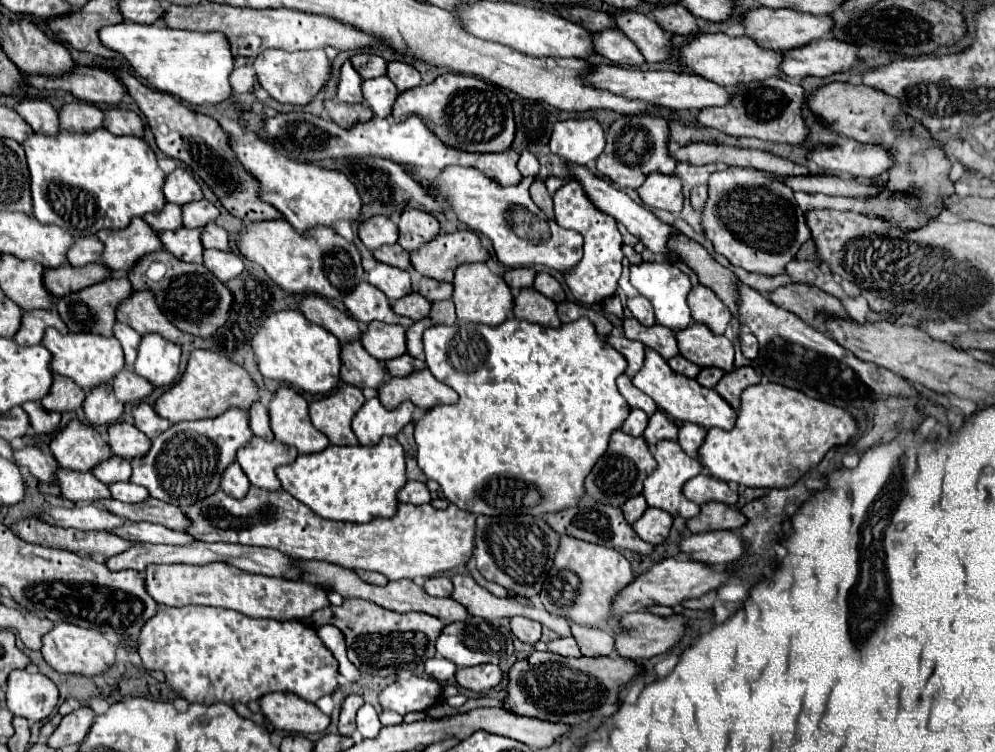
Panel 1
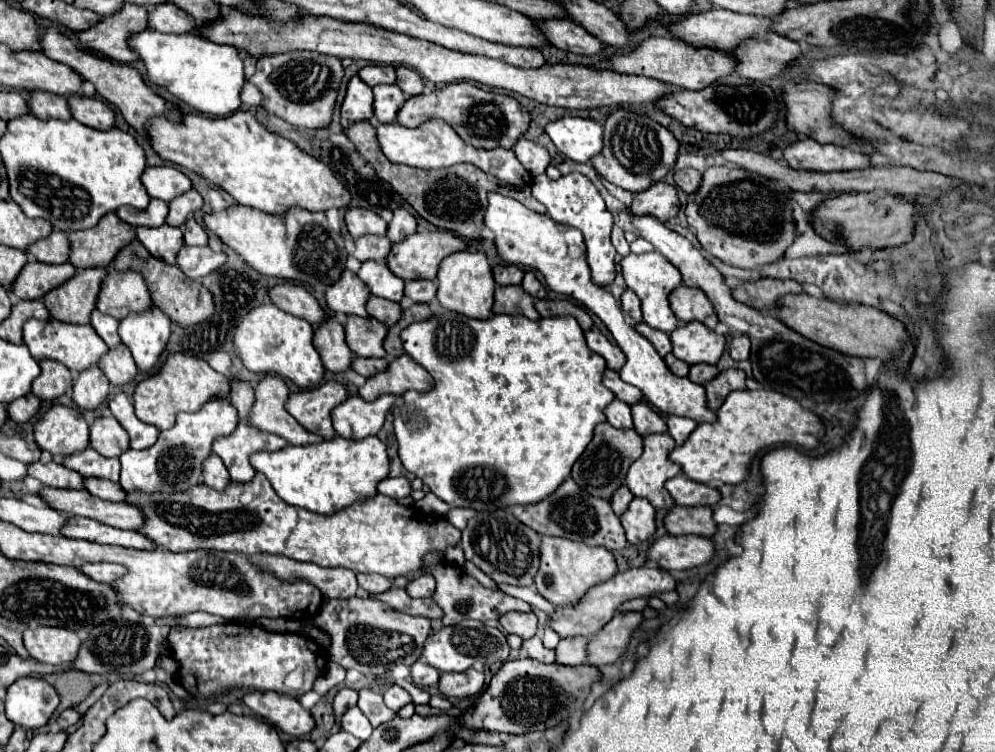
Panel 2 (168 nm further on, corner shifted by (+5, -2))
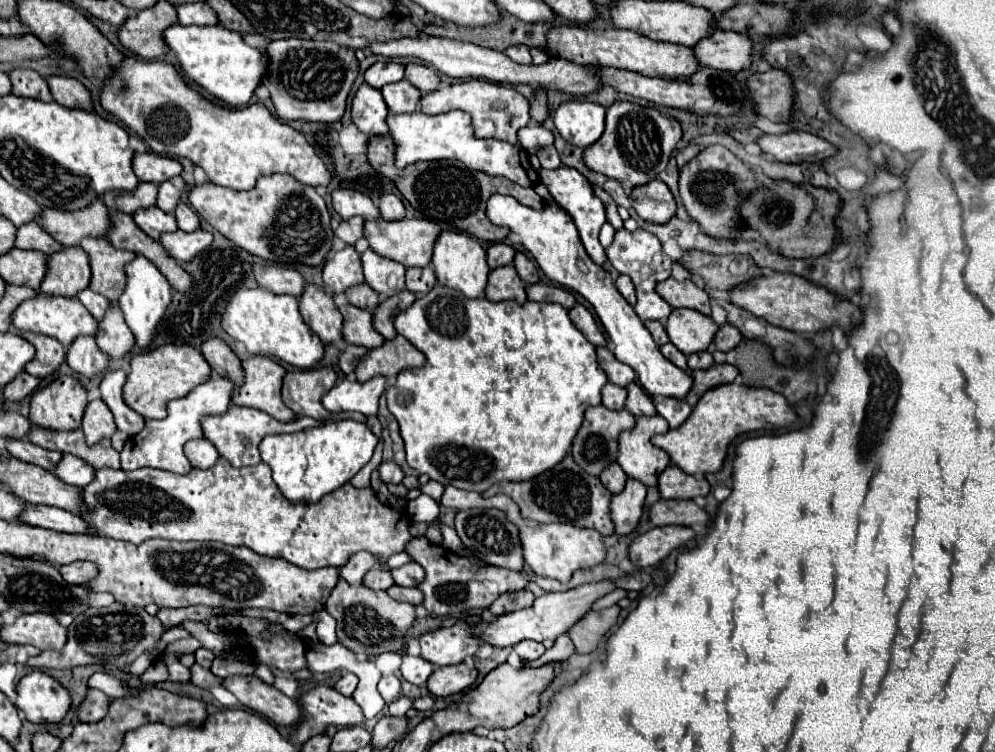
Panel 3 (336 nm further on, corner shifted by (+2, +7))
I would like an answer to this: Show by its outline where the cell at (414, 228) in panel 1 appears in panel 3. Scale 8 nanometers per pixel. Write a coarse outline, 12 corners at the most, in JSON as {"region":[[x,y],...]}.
{"region":[[382,194],[378,208],[384,220],[402,220],[402,200]]}

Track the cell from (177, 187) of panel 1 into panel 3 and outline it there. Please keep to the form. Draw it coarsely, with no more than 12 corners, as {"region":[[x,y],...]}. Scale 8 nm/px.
{"region":[[152,152],[134,154],[140,180],[160,184],[182,172],[182,164]]}

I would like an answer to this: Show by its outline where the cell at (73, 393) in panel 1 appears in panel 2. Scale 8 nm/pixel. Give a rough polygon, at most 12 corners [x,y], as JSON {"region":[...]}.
{"region":[[41,361],[33,395],[41,401],[59,399],[73,385],[71,371]]}

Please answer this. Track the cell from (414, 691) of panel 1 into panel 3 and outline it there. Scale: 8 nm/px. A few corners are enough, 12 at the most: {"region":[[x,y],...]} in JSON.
{"region":[[394,674],[382,676],[378,682],[386,704],[400,694],[400,680]]}

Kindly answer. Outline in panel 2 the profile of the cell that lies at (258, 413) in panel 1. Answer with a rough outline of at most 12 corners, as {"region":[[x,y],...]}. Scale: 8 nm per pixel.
{"region":[[231,383],[231,403],[249,423],[255,393],[247,383]]}

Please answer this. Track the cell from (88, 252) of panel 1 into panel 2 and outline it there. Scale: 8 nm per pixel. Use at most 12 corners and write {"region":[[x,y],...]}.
{"region":[[53,231],[29,247],[43,263],[69,261],[69,237]]}

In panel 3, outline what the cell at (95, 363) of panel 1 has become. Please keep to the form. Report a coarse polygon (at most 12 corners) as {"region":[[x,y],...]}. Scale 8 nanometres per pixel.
{"region":[[38,292],[14,310],[20,330],[64,346],[94,336],[98,322],[78,298]]}

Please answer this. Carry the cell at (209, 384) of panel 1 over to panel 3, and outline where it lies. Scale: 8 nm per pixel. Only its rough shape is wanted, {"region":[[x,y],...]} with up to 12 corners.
{"region":[[200,350],[134,356],[122,398],[144,418],[212,374]]}

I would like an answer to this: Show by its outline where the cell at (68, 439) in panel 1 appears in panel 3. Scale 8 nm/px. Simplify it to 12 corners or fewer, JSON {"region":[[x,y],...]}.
{"region":[[60,376],[30,398],[30,422],[76,430],[84,386]]}

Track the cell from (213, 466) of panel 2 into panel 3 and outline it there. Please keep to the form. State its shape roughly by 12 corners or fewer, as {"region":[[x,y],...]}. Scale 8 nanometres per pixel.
{"region":[[204,438],[188,442],[184,454],[196,468],[212,468],[216,448]]}

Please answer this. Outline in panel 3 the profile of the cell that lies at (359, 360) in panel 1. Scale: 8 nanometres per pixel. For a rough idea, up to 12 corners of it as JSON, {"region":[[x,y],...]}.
{"region":[[306,284],[300,314],[324,344],[342,340],[328,290]]}

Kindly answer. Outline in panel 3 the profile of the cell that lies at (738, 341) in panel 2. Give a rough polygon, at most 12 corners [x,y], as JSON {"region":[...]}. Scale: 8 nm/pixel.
{"region":[[722,324],[714,344],[720,352],[732,350],[742,334],[732,324]]}

